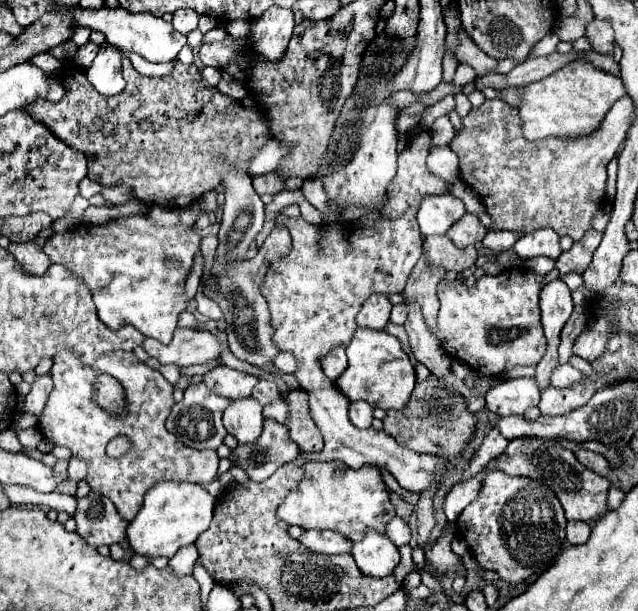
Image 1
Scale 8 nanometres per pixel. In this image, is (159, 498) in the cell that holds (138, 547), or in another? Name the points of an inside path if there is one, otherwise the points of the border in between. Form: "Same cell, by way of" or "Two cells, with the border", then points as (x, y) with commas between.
Same cell, by way of (147, 537)

